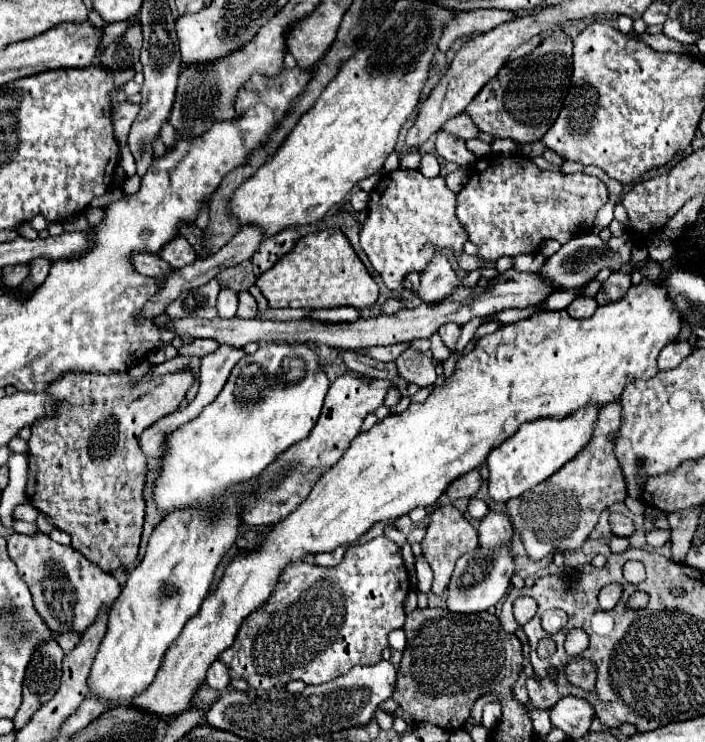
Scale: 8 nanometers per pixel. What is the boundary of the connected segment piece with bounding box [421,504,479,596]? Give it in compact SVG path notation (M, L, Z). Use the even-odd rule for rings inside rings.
M445 504L445 506L437 506L435 508L435 512L429 516L429 524L427 524L427 530L425 530L425 538L421 540L423 556L425 556L425 560L429 562L433 574L435 574L433 588L431 588L433 594L443 596L443 592L447 590L451 572L455 568L455 560L459 556L463 556L465 552L475 550L477 544L479 544L477 542L477 530L471 526L471 522L467 518L463 518L463 514L455 506Z

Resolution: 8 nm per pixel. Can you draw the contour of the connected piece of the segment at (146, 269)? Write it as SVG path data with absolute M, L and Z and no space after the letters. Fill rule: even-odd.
M133 252L131 254L131 264L135 266L135 270L143 276L151 276L151 278L165 278L171 274L171 266L161 260L159 256L147 254L147 252Z

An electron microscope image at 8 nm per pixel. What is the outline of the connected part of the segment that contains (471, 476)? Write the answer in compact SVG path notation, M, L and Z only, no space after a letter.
M475 468L475 470L471 470L471 472L467 472L465 476L461 476L461 478L457 478L455 482L451 482L451 486L447 488L447 496L449 498L471 498L471 496L475 496L477 494L477 490L481 488L481 474L479 474L479 470Z

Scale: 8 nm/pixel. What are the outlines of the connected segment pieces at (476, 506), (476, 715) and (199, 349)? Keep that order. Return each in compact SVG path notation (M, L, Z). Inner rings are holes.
M471 498L471 500L469 500L469 506L467 506L467 512L469 512L473 518L483 518L483 516L489 512L489 506L487 506L483 500Z
M485 694L485 696L481 696L481 698L473 704L473 722L475 722L475 724L481 724L481 712L483 712L483 706L485 706L487 702L496 699L497 698L491 694Z
M193 340L191 344L183 344L179 348L179 354L181 356L199 356L199 358L203 358L203 356L215 352L217 348L219 348L219 342L215 342L215 340Z

